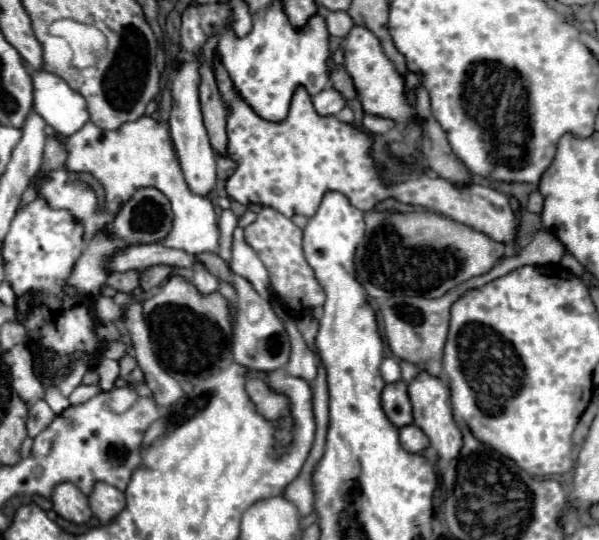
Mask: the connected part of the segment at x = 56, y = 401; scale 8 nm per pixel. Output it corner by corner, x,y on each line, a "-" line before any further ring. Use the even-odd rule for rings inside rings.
53,386
45,388
45,402
51,406
51,410
55,414
61,414
69,406
69,400
57,388
53,388

